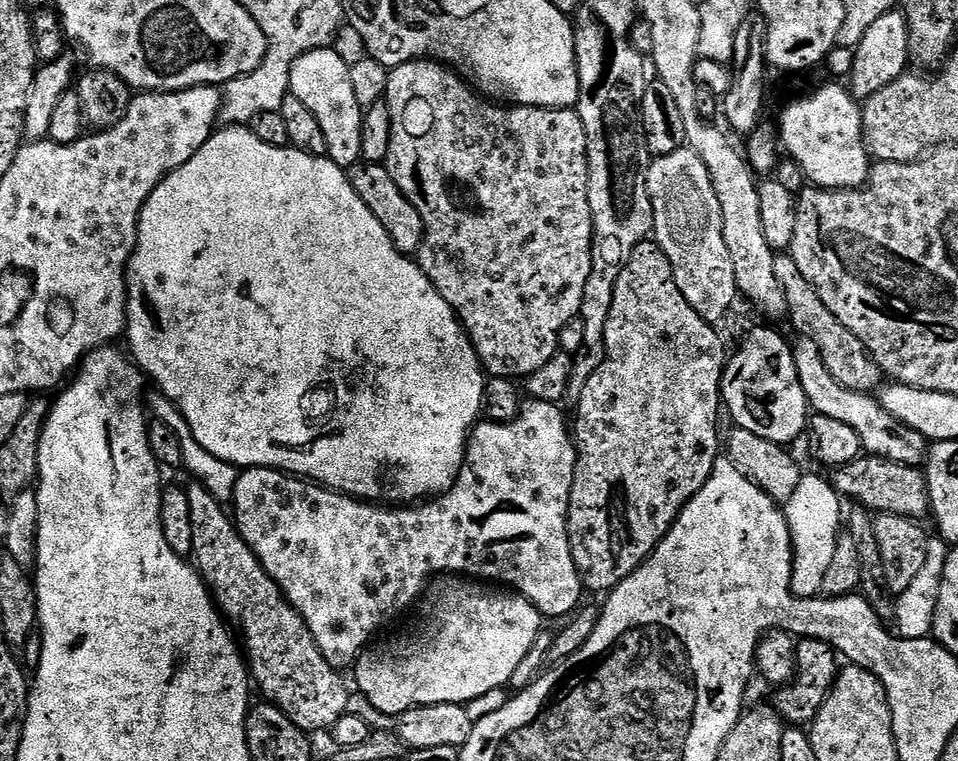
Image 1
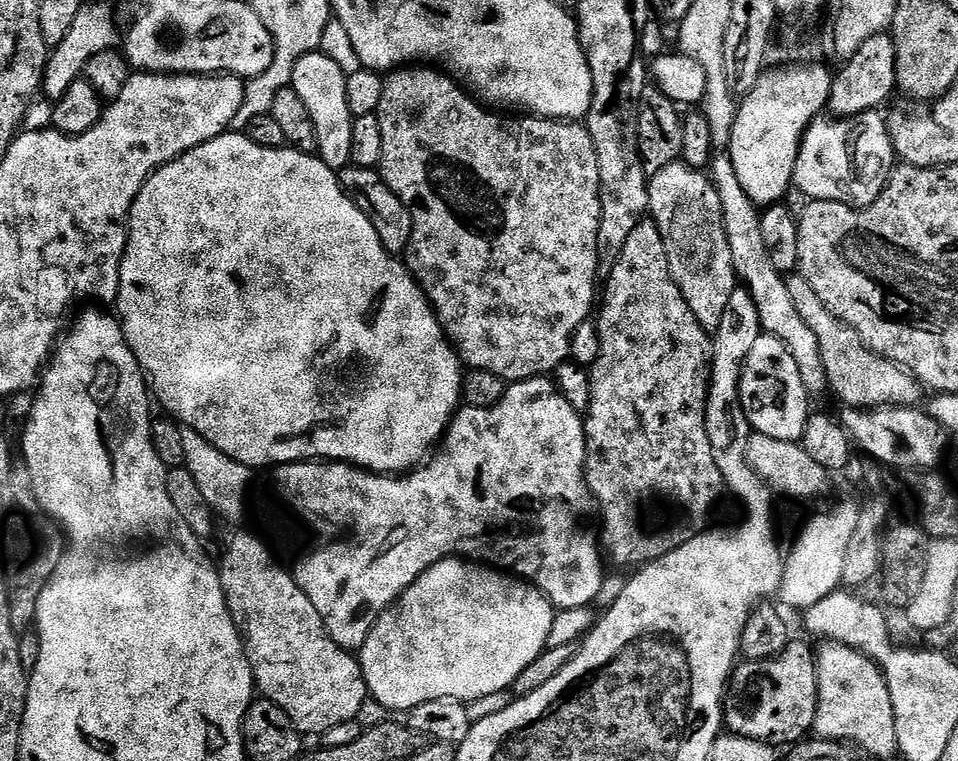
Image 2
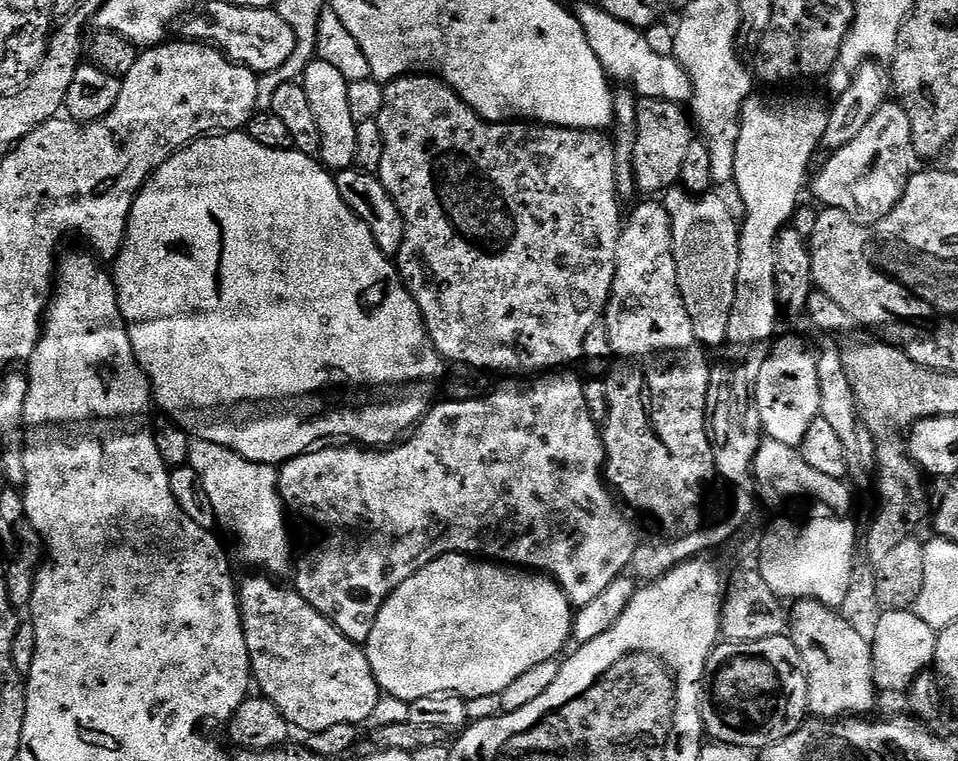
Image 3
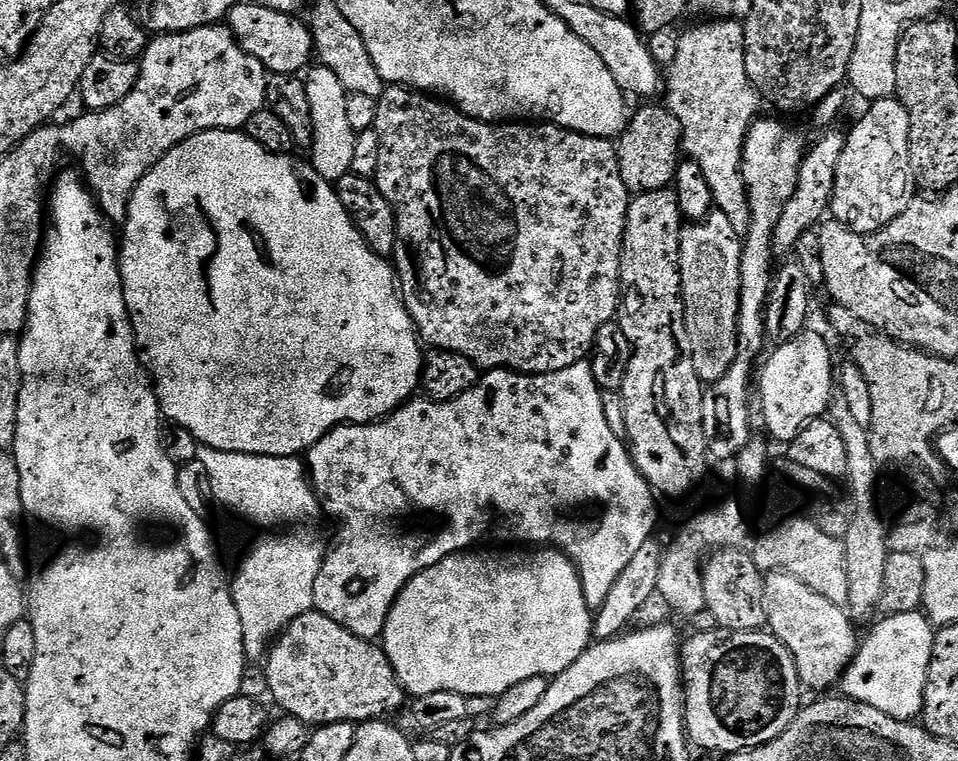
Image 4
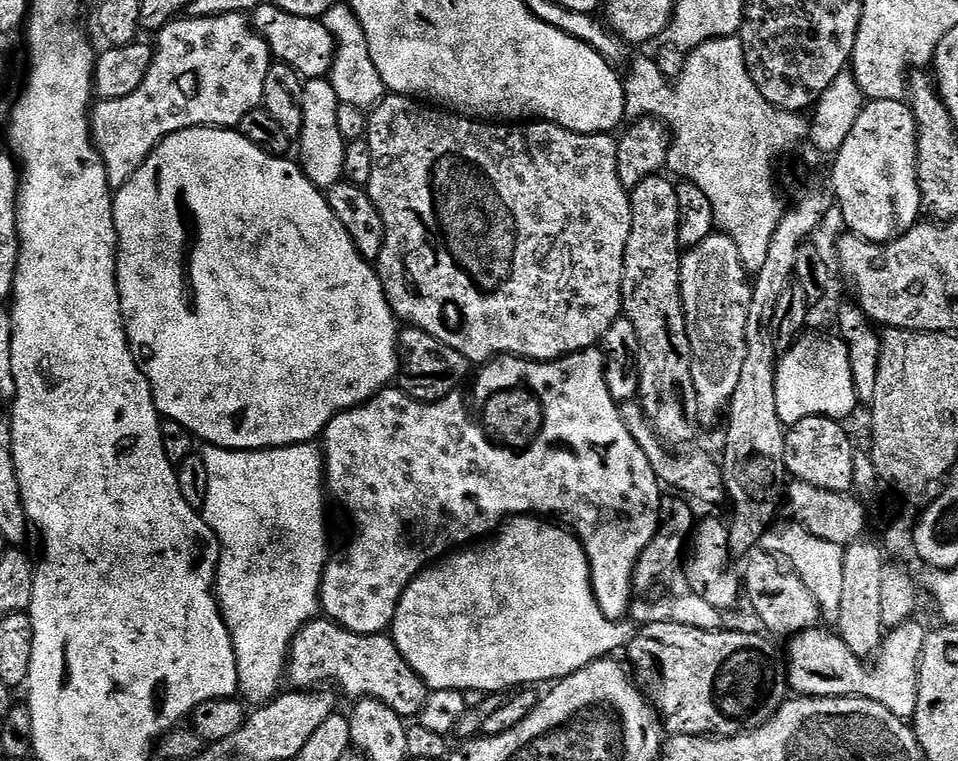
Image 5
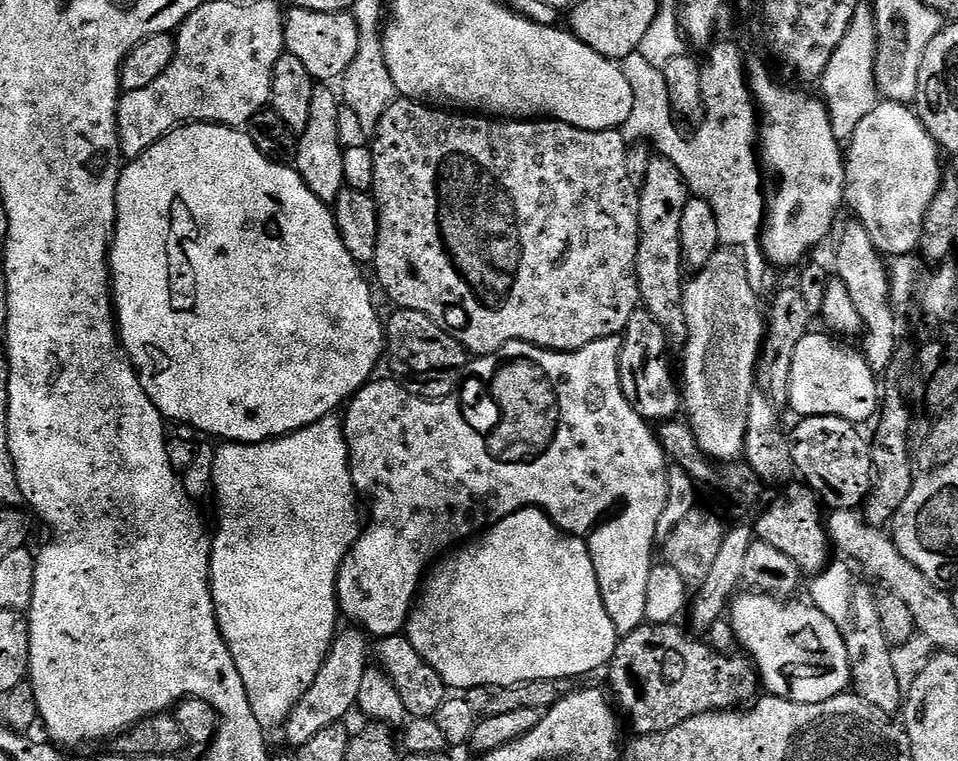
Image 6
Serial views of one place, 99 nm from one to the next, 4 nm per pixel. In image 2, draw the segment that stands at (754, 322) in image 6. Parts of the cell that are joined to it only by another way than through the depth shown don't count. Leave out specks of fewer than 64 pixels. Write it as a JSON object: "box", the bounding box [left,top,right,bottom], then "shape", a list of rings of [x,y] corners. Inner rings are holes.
{"box":[648,162,738,334],"shape":[[[677,162],[666,170],[651,173],[648,181],[648,210],[666,242],[670,274],[682,290],[694,318],[710,334],[715,333],[726,304],[738,287],[738,277],[728,231],[722,218],[722,202],[711,179],[701,169]]]}

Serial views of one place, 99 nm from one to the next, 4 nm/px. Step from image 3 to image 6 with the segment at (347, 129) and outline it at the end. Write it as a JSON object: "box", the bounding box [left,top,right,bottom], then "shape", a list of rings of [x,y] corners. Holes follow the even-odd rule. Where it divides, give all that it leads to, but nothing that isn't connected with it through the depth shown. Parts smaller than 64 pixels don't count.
{"box":[294,87,346,206],"shape":[[[313,87],[310,98],[310,122],[306,122],[306,130],[299,133],[294,167],[299,176],[304,177],[306,186],[310,186],[310,190],[322,203],[331,206],[336,203],[338,194],[346,185],[342,174],[344,149],[338,142],[338,110],[341,101],[337,93],[332,93],[328,88],[331,87]]]}

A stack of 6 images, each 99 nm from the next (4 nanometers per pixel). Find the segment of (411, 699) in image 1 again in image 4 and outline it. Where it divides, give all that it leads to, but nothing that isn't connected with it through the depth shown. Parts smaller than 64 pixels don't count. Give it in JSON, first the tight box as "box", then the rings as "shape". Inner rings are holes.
{"box":[384,546,594,698],"shape":[[[547,546],[539,550],[455,552],[419,572],[398,594],[384,622],[384,657],[412,698],[438,694],[438,690],[495,698],[526,678],[561,676],[594,640],[594,612],[581,588],[572,561]]]}

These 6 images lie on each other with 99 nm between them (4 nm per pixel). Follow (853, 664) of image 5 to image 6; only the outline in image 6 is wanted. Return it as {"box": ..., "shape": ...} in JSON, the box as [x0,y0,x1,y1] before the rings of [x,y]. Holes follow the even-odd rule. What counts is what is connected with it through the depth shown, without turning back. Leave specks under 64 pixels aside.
{"box":[730,590,852,704],"shape":[[[748,590],[745,591],[745,596],[743,594],[737,595],[735,599],[731,601],[730,604],[730,621],[733,628],[733,634],[735,636],[735,643],[743,649],[745,653],[750,657],[753,664],[756,665],[756,671],[758,673],[759,679],[762,681],[769,693],[778,698],[786,698],[790,702],[798,702],[799,704],[813,704],[814,702],[826,702],[830,698],[835,696],[843,696],[849,691],[850,685],[852,684],[851,670],[848,668],[848,658],[847,658],[847,642],[845,640],[845,633],[842,628],[835,625],[834,622],[830,620],[811,602],[805,602],[805,604],[799,604],[795,598],[789,599],[789,604],[783,604],[785,602],[783,599],[777,598],[775,595],[767,595],[759,590]]]}

